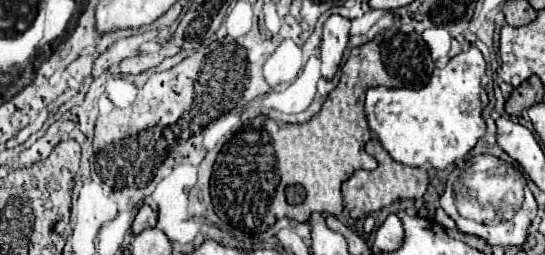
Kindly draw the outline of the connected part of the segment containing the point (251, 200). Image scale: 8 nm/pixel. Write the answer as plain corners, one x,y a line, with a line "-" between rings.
378,33
372,41
354,47
348,61
342,67
340,81
334,91
330,91
322,109
306,123
298,125
280,125
270,117
258,115
256,119
248,119
220,149
218,159
214,163
212,173
212,201
216,215
226,221
230,227
240,229
244,233
262,233
276,223
280,217
288,217
294,221
308,221
314,211
326,215
342,213
342,195
340,185
350,179
350,175
358,169
376,169
376,159
364,151
366,141
370,139
368,121
364,115
364,95
370,87
386,85
386,87
424,87
434,71
434,61
430,51
426,51
426,43
418,33

